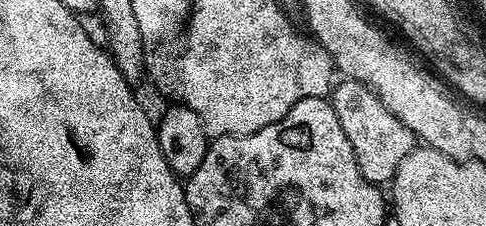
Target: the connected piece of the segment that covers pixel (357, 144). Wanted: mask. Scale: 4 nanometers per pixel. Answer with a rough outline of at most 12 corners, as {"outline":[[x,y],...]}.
{"outline":[[350,80],[329,101],[365,180],[390,183],[416,149],[365,84]]}

